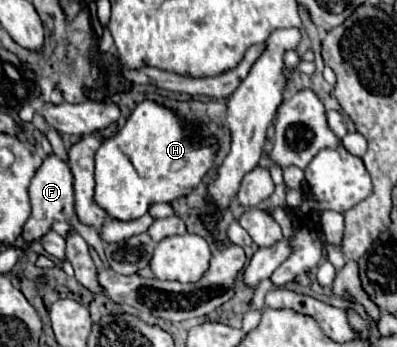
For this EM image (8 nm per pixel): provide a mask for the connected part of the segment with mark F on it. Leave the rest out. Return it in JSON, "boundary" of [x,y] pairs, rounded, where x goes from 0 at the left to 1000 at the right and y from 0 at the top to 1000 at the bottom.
{"boundary":[[[128,447],[108,464],[103,487],[88,499],[78,539],[73,539],[73,568],[78,568],[78,625],[58,654],[58,695],[68,706],[98,695],[139,637],[179,637],[189,620],[189,573],[184,573],[184,504],[169,470],[159,470],[144,447]]]}

